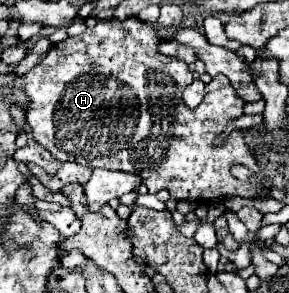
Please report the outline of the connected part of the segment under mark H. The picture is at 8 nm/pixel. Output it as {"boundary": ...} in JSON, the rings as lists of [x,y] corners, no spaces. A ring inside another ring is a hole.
{"boundary":[[[132,17],[124,21],[98,21],[92,29],[56,43],[46,57],[22,77],[24,93],[30,99],[26,105],[26,121],[32,139],[46,147],[58,161],[72,161],[92,169],[104,167],[136,173],[142,177],[142,183],[150,193],[168,189],[170,197],[176,201],[186,199],[196,205],[210,205],[216,199],[226,199],[232,195],[252,199],[260,197],[266,191],[262,183],[238,181],[230,173],[230,167],[236,163],[250,169],[256,165],[256,159],[248,151],[248,145],[240,133],[242,129],[234,129],[222,145],[212,143],[226,131],[232,119],[244,115],[244,101],[236,95],[232,85],[226,85],[220,91],[208,93],[194,111],[184,107],[182,92],[193,81],[192,72],[183,61],[158,53],[160,41],[162,39],[156,35],[154,27]]]}

